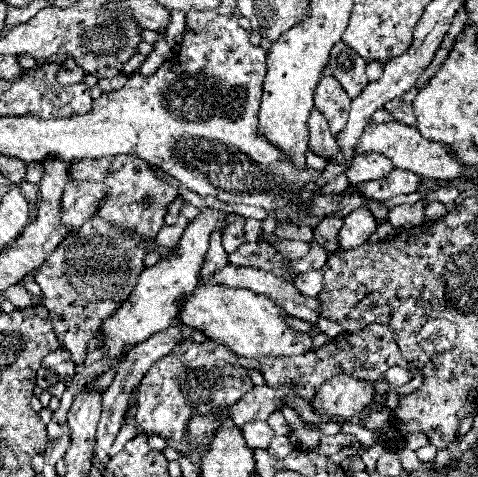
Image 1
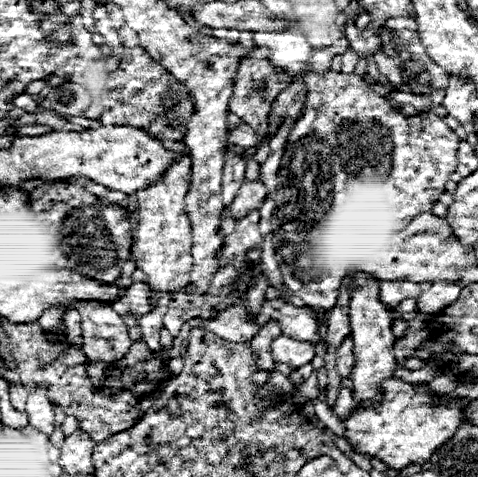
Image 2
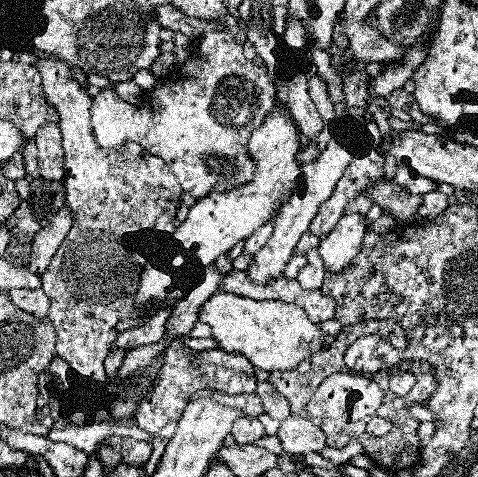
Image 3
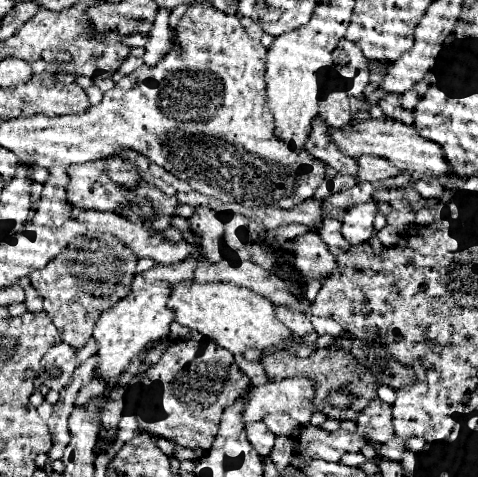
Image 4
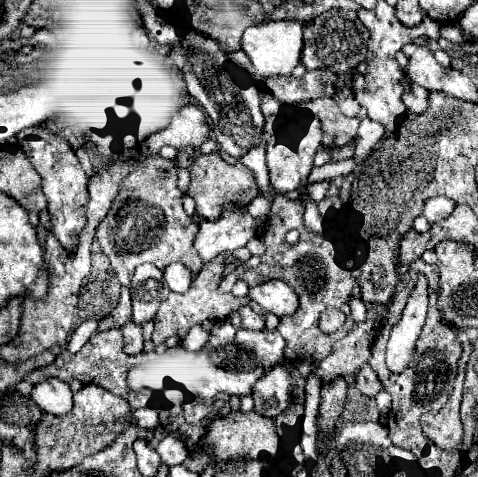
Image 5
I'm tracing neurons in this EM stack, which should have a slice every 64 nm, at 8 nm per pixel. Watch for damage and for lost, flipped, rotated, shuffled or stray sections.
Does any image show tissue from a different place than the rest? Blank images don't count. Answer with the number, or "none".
5

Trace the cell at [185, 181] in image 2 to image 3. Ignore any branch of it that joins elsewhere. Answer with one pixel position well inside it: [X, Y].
[274, 336]

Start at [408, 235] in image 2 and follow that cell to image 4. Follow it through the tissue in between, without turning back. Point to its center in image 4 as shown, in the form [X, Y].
[298, 62]

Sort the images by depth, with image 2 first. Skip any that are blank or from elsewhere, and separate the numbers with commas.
2, 4, 1, 3

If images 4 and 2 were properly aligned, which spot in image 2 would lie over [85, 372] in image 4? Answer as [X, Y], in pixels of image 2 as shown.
[68, 128]

